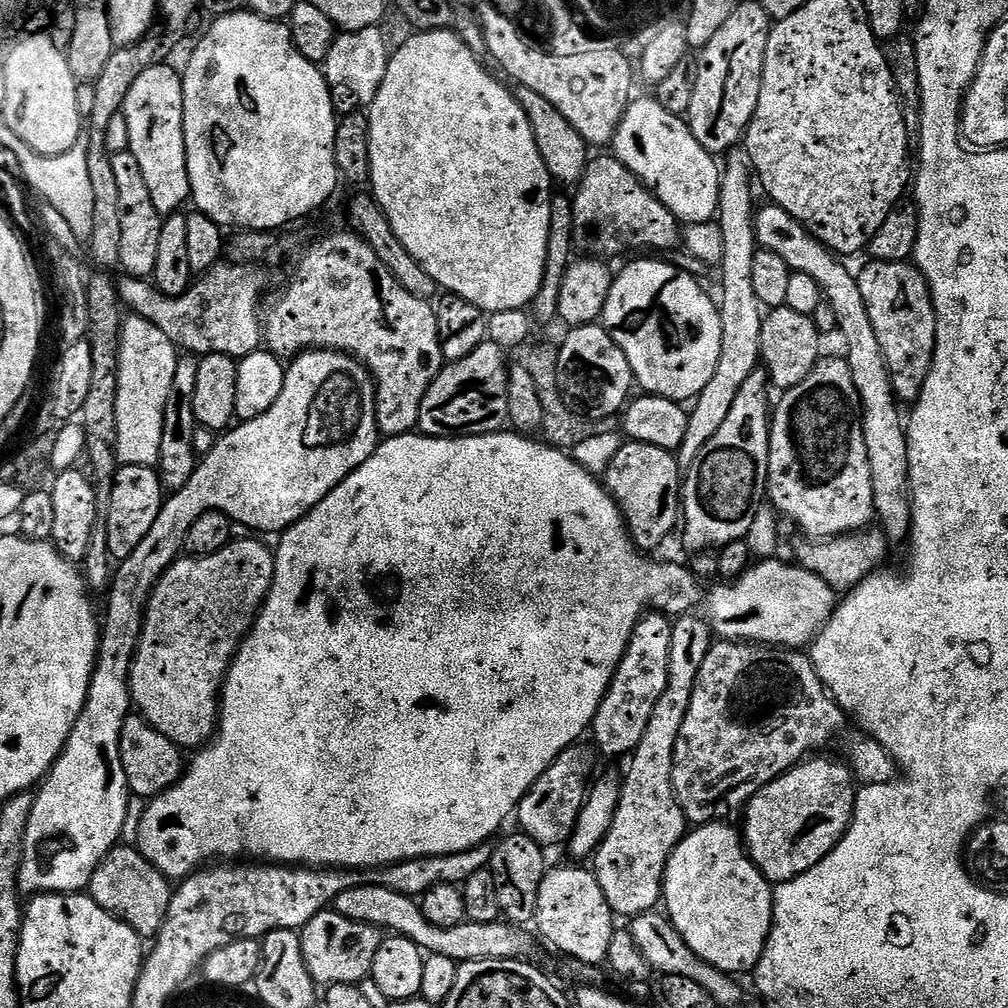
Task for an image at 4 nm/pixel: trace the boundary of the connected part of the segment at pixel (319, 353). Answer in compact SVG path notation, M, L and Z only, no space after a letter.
M326 348L309 350L300 353L287 365L278 402L274 402L266 414L237 423L231 430L225 431L217 439L216 445L203 453L190 482L165 499L146 538L142 538L134 554L119 561L106 593L108 609L102 612L100 645L94 674L90 678L90 690L86 694L86 706L82 706L82 714L78 714L78 722L74 730L70 730L70 738L62 754L39 785L34 810L30 810L30 822L26 822L24 853L20 855L21 893L83 893L92 880L94 870L98 870L108 851L121 843L130 793L126 770L122 766L120 735L126 718L134 708L130 670L138 642L144 633L144 611L148 608L148 597L152 594L153 586L159 582L160 575L176 563L181 555L190 534L190 526L194 526L194 522L198 522L204 512L218 511L225 512L229 520L237 525L245 524L253 528L256 531L253 533L283 533L290 525L297 524L311 508L318 506L318 502L330 495L351 472L363 466L376 453L377 443L376 386L368 369L347 352Z

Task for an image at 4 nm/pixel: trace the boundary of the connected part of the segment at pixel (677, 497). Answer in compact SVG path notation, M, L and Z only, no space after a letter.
M637 440L631 442L624 442L621 449L618 450L618 454L614 455L614 460L610 462L609 468L602 473L602 483L608 492L616 499L616 504L620 508L620 513L624 515L624 525L628 528L628 537L632 540L632 543L640 549L641 553L652 554L655 548L660 548L664 544L664 539L671 534L672 531L677 531L678 525L682 520L682 465L678 459L676 452L667 452L662 446L650 446L649 444L643 444Z

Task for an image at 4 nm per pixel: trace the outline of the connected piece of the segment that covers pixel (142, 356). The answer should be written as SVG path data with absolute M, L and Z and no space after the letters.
M135 314L123 321L120 330L120 373L118 374L118 442L116 458L120 464L156 468L162 450L162 422L166 398L170 394L170 382L174 382L174 370L178 359L177 345L173 344L154 322L146 322Z

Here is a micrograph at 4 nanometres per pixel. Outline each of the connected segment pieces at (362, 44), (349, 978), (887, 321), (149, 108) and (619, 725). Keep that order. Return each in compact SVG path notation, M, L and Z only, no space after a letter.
M377 26L356 32L344 32L332 44L330 54L322 65L322 71L337 115L345 116L365 111L376 100L390 59L390 47L388 48L381 30L382 28Z
M334 910L319 912L300 932L302 954L306 958L306 966L313 980L320 986L333 984L359 985L360 979L367 977L372 970L374 954L378 954L378 946L382 932L371 924L354 922Z
M885 260L868 262L858 272L858 279L874 334L878 334L878 342L892 372L896 395L901 401L915 402L928 376L936 349L936 311L928 283L915 263Z
M161 62L150 66L150 70L138 77L134 86L130 86L130 94L126 94L126 102L122 115L126 118L126 130L130 130L128 151L138 158L138 166L146 178L146 187L150 189L150 198L154 202L154 210L167 218L179 213L185 203L189 203L192 187L188 177L188 159L186 158L186 138L184 137L184 81L181 73L176 72L168 65Z
M649 610L649 611L645 612L643 616L641 616L640 621L637 622L637 624L634 626L634 634L630 638L630 642L628 643L628 645L626 646L626 650L622 654L622 662L618 666L618 670L614 674L614 678L610 682L610 686L606 690L606 694L602 698L602 702L598 706L598 714L592 719L592 727L590 729L590 736L593 736L593 738L596 739L597 745L595 744L595 747L598 749L598 752L599 752L598 747L600 747L600 752L602 755L604 755L604 756L624 756L625 755L624 757L627 757L629 754L635 752L636 747L638 746L638 742L642 742L642 734L646 734L646 726L650 726L650 714L654 714L654 706L658 706L658 698L662 698L662 690L666 690L666 682L668 681L668 675L670 674L670 648L671 648L672 625L673 625L673 621L671 619L669 619L669 617L667 615L665 615L665 613L658 612L655 610Z

